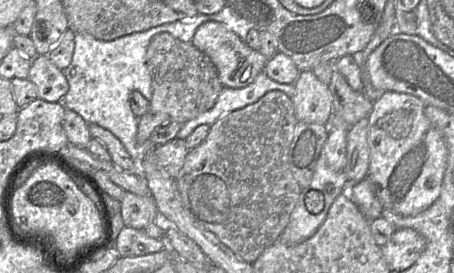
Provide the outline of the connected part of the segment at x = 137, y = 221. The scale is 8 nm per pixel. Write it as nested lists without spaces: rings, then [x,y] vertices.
[[[124,192],[121,203],[121,215],[126,227],[144,229],[150,223],[160,219],[157,206],[151,196],[138,196]]]

